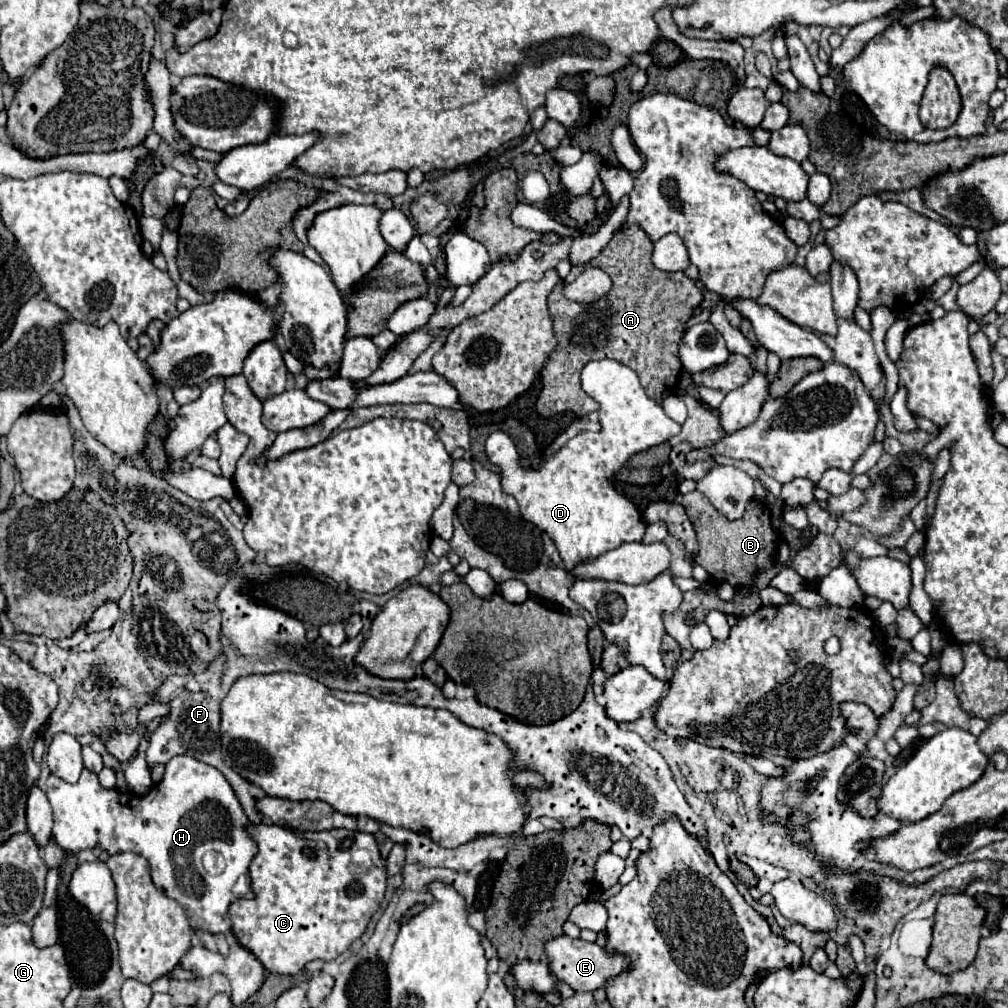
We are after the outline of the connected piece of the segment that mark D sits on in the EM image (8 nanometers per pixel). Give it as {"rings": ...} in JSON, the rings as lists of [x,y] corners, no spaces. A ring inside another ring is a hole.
{"rings":[[[592,360],[584,366],[582,390],[600,402],[600,432],[580,432],[556,454],[540,456],[536,466],[522,466],[516,444],[506,432],[492,432],[486,440],[486,454],[500,468],[504,492],[516,498],[524,520],[534,522],[556,544],[560,558],[570,570],[584,560],[602,556],[608,550],[644,538],[646,522],[638,508],[622,496],[614,484],[614,474],[640,450],[658,446],[680,432],[660,404],[648,398],[634,370],[616,360]]]}

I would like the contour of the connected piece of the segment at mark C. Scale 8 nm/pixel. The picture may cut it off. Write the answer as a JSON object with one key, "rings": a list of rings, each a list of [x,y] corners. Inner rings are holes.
{"rings":[[[250,824],[250,834],[260,848],[248,870],[256,896],[230,904],[232,932],[238,942],[274,974],[296,976],[312,960],[336,960],[366,932],[372,914],[384,900],[388,874],[374,836],[350,830],[302,832],[276,824]]]}

